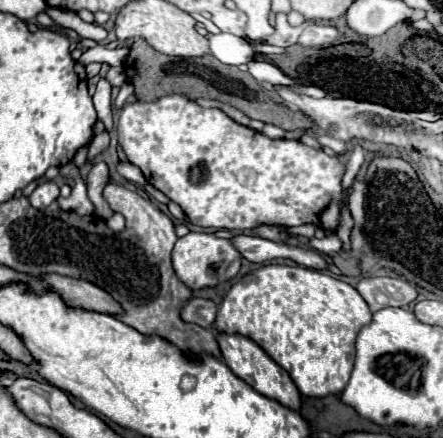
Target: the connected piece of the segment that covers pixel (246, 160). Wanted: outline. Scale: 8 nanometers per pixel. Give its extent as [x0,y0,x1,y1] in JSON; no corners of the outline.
[117,94,357,232]

